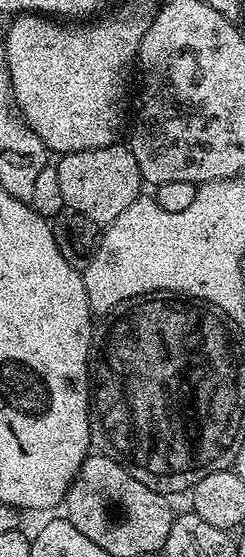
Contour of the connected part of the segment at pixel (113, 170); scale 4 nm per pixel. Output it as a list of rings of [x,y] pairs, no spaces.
[[[116,142],[93,150],[64,152],[54,165],[61,185],[61,198],[70,211],[85,214],[93,223],[106,226],[112,224],[117,214],[129,210],[145,188],[137,158],[133,158],[126,143]]]

